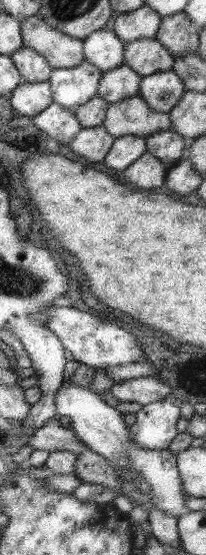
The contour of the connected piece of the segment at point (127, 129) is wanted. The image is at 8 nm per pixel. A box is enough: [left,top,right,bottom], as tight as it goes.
[101,95,170,140]

